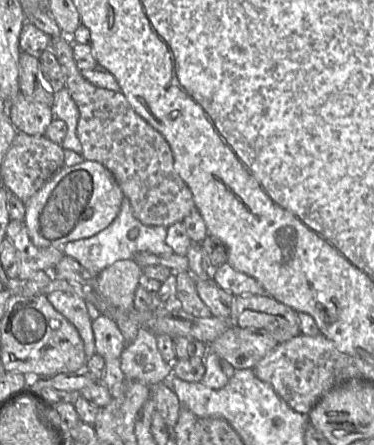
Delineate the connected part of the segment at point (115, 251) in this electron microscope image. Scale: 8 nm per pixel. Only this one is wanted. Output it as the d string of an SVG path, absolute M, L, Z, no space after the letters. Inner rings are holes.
M124 197L121 209L114 221L96 235L65 244L61 250L79 262L93 276L97 276L108 266L119 260L133 259L138 252L150 252L156 255L171 255L173 249L166 244L167 227L147 226L133 214L128 198Z

